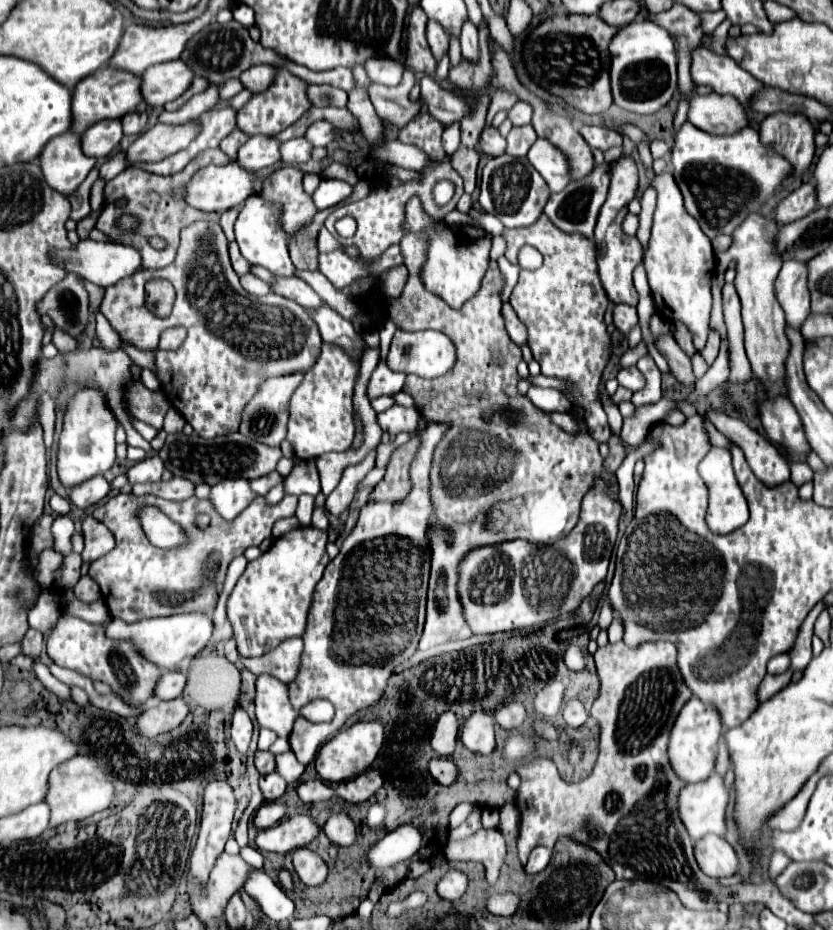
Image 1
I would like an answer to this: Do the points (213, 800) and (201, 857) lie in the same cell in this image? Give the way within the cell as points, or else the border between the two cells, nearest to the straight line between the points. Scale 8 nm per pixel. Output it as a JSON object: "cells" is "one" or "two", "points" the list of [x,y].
{"cells":"one","points":[[212,809],[201,850]]}

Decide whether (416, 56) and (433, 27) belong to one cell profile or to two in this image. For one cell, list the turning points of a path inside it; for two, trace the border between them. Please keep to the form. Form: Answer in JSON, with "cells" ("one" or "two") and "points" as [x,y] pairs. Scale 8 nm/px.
{"cells":"two","points":[[429,20],[426,28],[426,36],[430,50],[432,51],[433,57],[435,58],[437,63]]}

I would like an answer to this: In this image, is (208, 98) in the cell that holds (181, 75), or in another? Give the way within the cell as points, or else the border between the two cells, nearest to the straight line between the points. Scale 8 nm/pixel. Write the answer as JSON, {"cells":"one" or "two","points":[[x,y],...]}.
{"cells":"two","points":[[161,110],[167,110],[168,112],[180,110],[184,104],[187,104],[192,99],[192,96],[207,90],[211,83]]}

